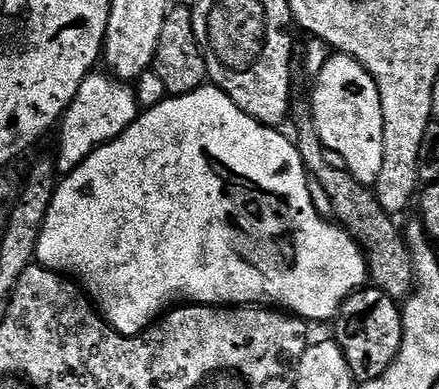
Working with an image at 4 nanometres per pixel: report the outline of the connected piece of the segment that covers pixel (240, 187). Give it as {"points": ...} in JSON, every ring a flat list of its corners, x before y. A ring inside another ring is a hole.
{"points":[[211,83,204,85,201,89,196,89,193,93,180,93,168,96,167,100,161,102,157,107,140,112,134,123,122,135,115,138,108,145,100,145,99,148,94,149,73,172,66,174,62,178,63,181,60,180,58,182,55,198,49,207,49,215,45,215,45,223,43,224,43,230,39,236,37,251,35,252,35,261,42,265,44,269,51,269,54,273,64,274,78,282,85,290,87,296,97,306,103,320,126,337,140,336,144,331,150,329,152,325,156,324,164,314,176,307,182,306,184,303,213,305,216,307,274,307,280,311,286,311,294,316,302,317,308,323,314,323,314,321,334,322,347,300,368,284,369,266,367,259,363,250,359,248,359,242,342,225,318,213,317,207,314,206,310,195,311,181,309,180,307,167,303,164,301,155,298,153,296,142,290,136,287,138,285,134,279,132,283,131,269,125,263,125,255,117,251,117,245,111,241,111,241,107,237,107,237,103,233,99,229,99,227,93,224,93,222,89]]}

